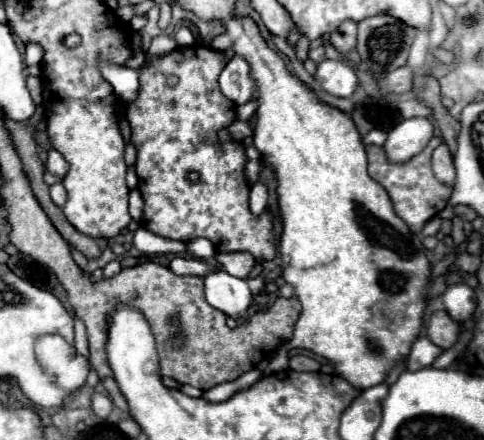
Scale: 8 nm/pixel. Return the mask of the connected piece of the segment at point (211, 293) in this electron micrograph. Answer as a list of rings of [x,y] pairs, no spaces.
[[[217,269],[203,277],[205,299],[211,307],[223,311],[227,317],[241,319],[251,307],[251,291],[245,279],[229,275],[225,269]]]

